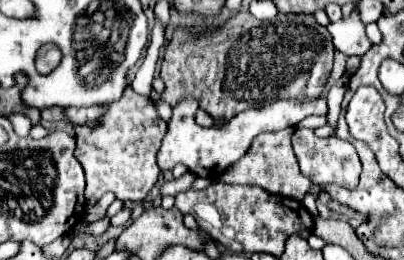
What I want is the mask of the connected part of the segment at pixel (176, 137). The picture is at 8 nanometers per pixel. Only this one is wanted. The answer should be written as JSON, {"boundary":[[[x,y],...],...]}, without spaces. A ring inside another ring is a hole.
{"boundary":[[[185,98],[185,102],[179,102],[173,108],[173,118],[169,122],[167,136],[163,138],[161,150],[157,154],[159,168],[173,170],[177,164],[185,164],[195,176],[211,178],[217,180],[231,164],[235,164],[241,156],[247,154],[253,138],[261,132],[275,132],[279,128],[295,128],[303,118],[309,114],[327,114],[327,102],[325,98],[317,98],[313,102],[297,102],[297,100],[277,100],[269,106],[263,108],[253,108],[237,114],[231,118],[225,126],[221,128],[203,128],[195,122],[195,112],[197,112],[197,102],[193,98]],[[241,154],[241,156],[239,156]]]}

